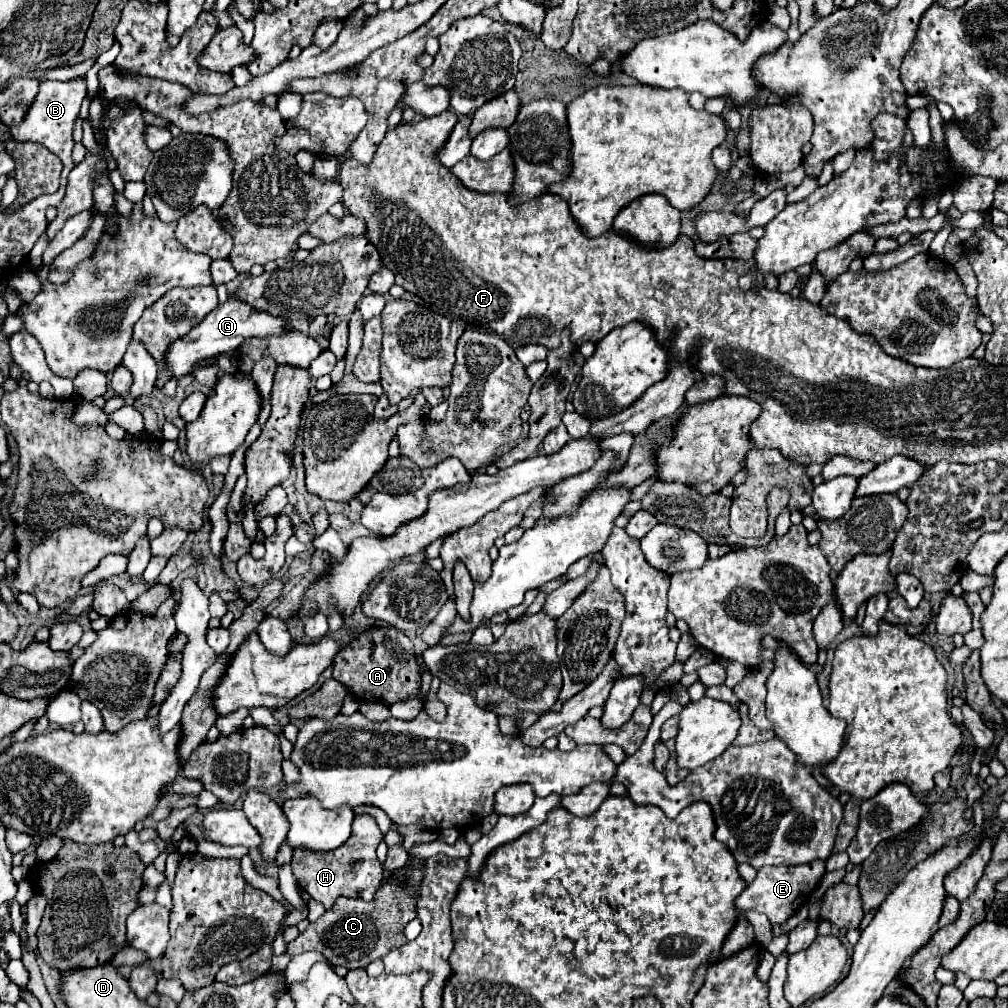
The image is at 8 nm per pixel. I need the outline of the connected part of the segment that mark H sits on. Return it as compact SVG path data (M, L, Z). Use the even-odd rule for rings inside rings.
M360 814L354 820L352 836L336 850L330 852L306 852L304 848L294 848L292 858L292 870L298 880L298 884L318 902L326 906L334 906L338 896L346 898L362 898L372 900L376 890L380 888L380 882L384 878L382 864L376 858L376 848L384 840L384 834L380 832L376 820L370 814Z

